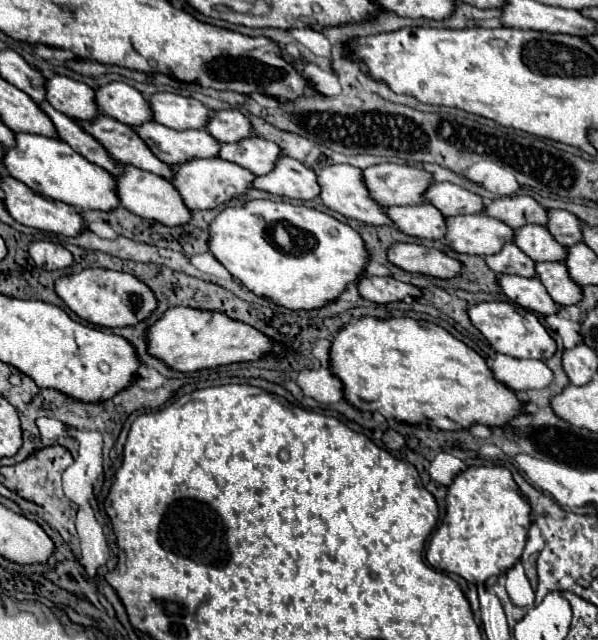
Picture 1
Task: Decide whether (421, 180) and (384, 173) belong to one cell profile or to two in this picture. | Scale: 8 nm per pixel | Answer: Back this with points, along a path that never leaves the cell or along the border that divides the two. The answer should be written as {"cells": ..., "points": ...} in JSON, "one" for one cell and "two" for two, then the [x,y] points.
{"cells":"one","points":[[402,171]]}

